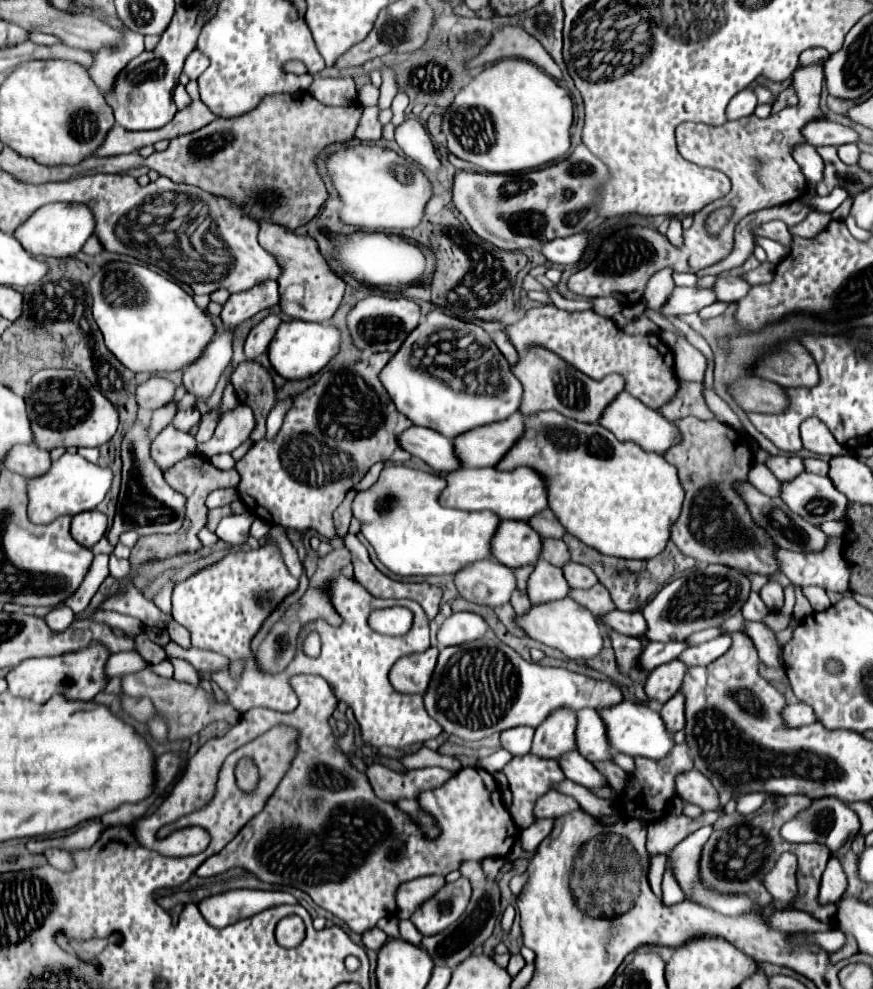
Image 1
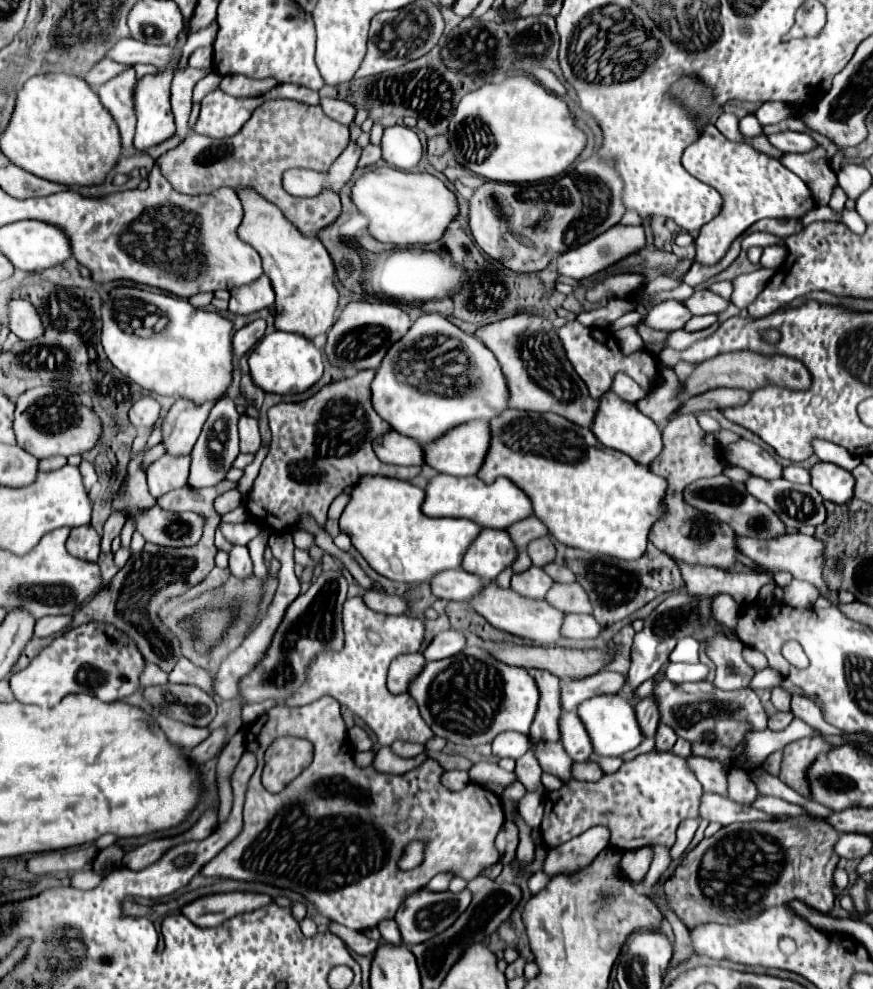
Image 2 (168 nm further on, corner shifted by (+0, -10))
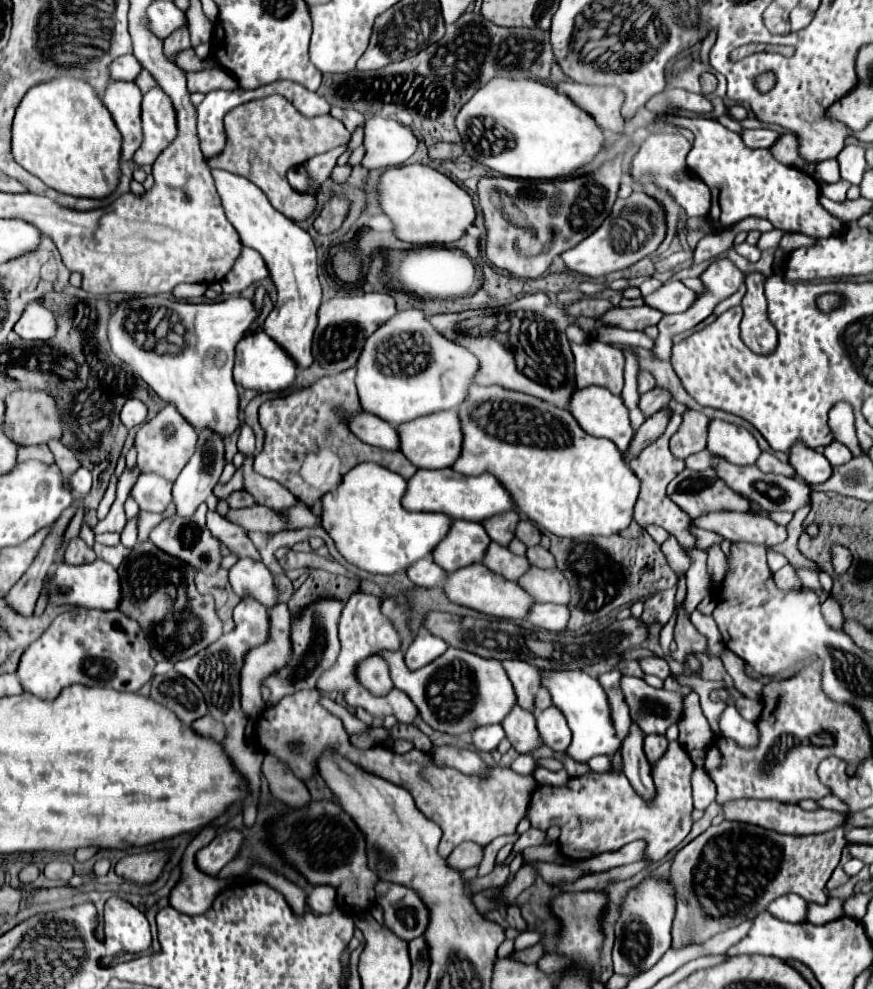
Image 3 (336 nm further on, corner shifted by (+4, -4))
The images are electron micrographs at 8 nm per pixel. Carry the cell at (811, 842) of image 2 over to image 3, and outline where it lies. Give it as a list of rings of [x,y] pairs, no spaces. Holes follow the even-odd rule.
[[[727,820],[719,826],[709,826],[681,848],[671,864],[669,880],[673,880],[677,900],[673,946],[683,946],[683,942],[705,942],[727,928],[755,918],[775,898],[789,892],[799,894],[807,902],[827,904],[825,884],[837,868],[845,844],[843,828],[797,836]]]

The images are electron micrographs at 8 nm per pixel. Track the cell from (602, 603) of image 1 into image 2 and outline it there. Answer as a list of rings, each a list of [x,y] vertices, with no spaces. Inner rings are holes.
[[[555,582],[549,588],[545,600],[551,606],[555,606],[557,610],[565,612],[565,614],[567,612],[591,614],[591,602],[589,602],[585,590],[577,582],[573,582],[573,584],[559,584],[559,582]]]

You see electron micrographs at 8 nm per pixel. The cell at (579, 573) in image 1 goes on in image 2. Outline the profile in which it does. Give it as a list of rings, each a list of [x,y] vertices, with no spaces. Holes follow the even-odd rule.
[[[557,562],[545,564],[543,570],[545,570],[555,582],[575,582],[575,574],[571,574],[571,570],[567,570],[565,566],[559,566]]]

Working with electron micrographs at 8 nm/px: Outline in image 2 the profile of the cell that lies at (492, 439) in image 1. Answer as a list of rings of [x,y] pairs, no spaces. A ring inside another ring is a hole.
[[[471,420],[465,424],[459,424],[451,430],[447,430],[443,436],[439,436],[435,442],[423,444],[425,464],[441,474],[451,476],[473,476],[479,472],[479,466],[483,464],[483,458],[487,454],[487,442],[489,442],[489,426],[483,420]]]

